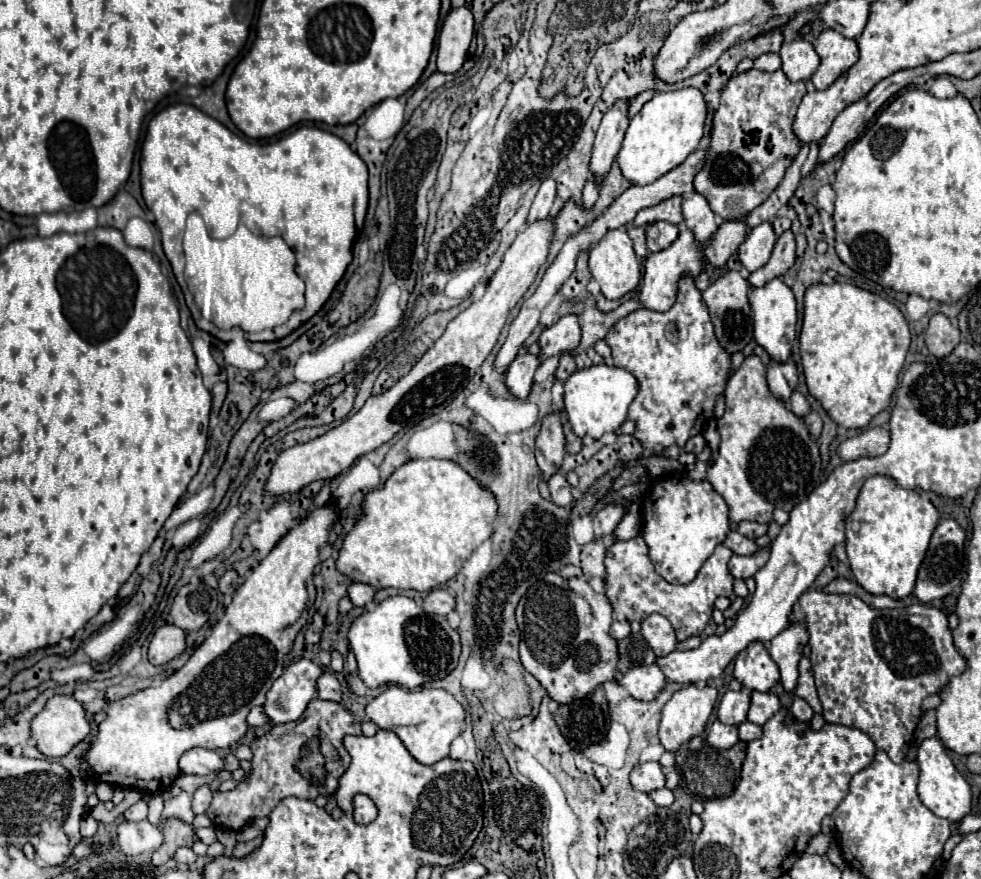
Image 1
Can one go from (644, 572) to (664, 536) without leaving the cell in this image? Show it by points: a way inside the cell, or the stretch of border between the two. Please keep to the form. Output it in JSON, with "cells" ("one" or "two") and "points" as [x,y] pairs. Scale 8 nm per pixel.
{"cells":"two","points":[[642,532],[656,572],[668,582],[674,584],[688,584],[688,582],[695,580],[704,562],[710,559],[716,546],[718,546]]}

